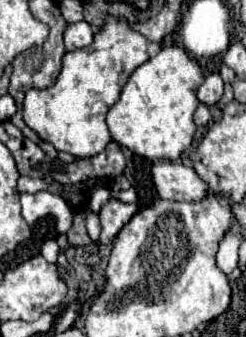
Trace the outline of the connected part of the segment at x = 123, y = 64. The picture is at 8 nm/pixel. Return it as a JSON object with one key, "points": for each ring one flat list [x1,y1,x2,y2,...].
{"points":[[107,17,105,27,95,35,95,41,87,49,65,53,63,69,55,85,47,89,29,89,25,93,25,125,57,151,71,153,73,157,99,155,111,141,105,113,119,99,121,83,127,83,129,75,149,59,147,45,147,39,135,33,129,23]]}

